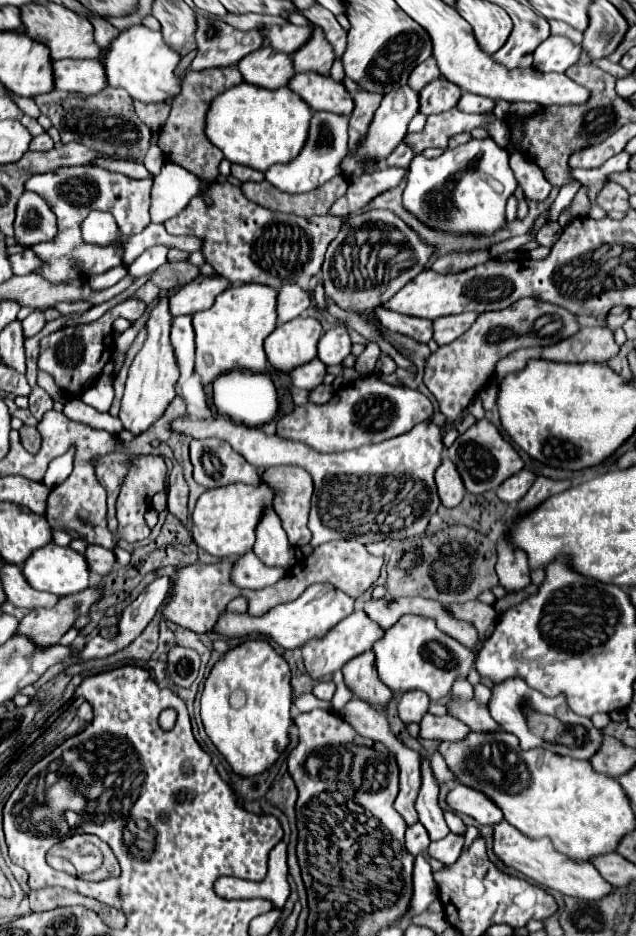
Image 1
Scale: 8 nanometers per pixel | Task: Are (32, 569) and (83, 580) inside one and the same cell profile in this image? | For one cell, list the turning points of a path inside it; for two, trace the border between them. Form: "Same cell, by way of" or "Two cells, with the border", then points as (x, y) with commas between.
Same cell, by way of (56, 577)

